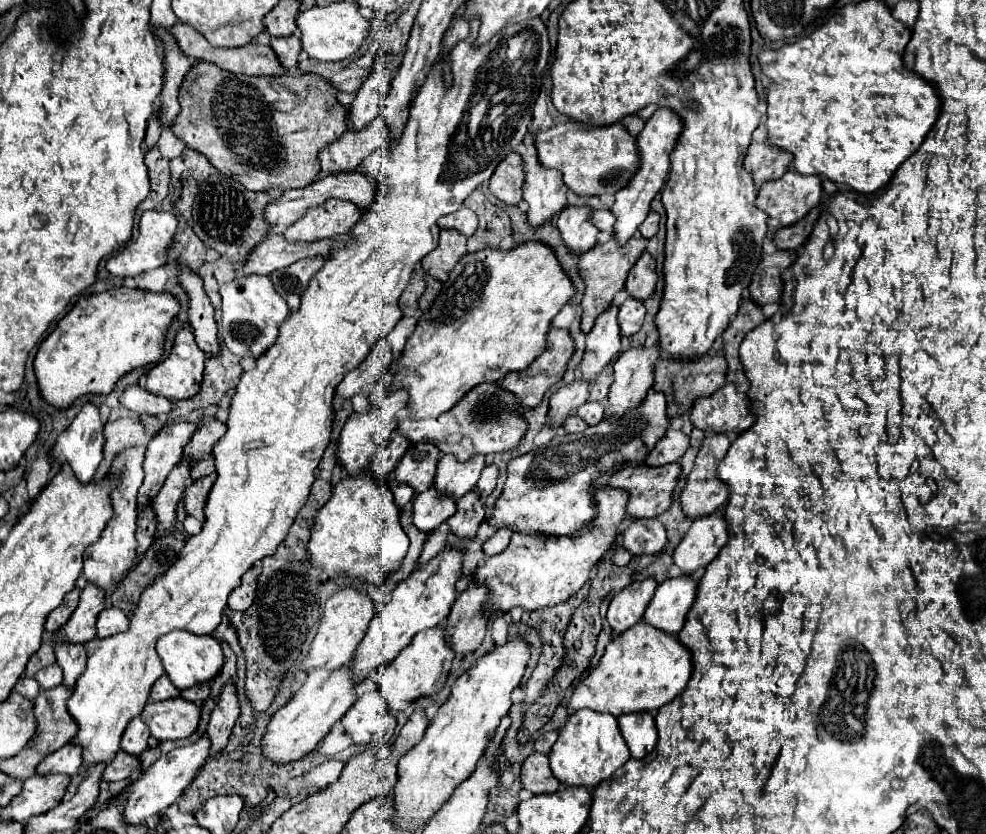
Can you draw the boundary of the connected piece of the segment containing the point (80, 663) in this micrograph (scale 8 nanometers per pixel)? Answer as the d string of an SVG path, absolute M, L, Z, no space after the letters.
M55 645L55 655L57 655L57 665L63 669L63 685L73 687L77 677L85 669L85 649L83 645Z

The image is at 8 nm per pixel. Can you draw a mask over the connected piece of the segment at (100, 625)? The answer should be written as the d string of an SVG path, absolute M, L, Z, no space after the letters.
M109 607L99 613L97 617L97 637L99 639L117 635L117 633L125 633L125 629L129 629L129 619L121 609Z

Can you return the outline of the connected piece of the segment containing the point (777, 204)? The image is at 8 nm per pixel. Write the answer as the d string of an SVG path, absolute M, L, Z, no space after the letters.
M789 169L783 177L761 185L757 207L787 227L801 221L813 207L819 207L821 195L821 177L805 177Z

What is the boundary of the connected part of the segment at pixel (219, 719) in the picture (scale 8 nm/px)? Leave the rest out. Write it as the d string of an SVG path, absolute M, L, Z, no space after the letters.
M229 681L219 695L219 701L217 701L217 705L211 713L211 721L209 721L209 727L207 727L207 733L209 733L211 743L213 743L211 753L225 749L237 717L239 717L237 689L235 689L235 683Z

